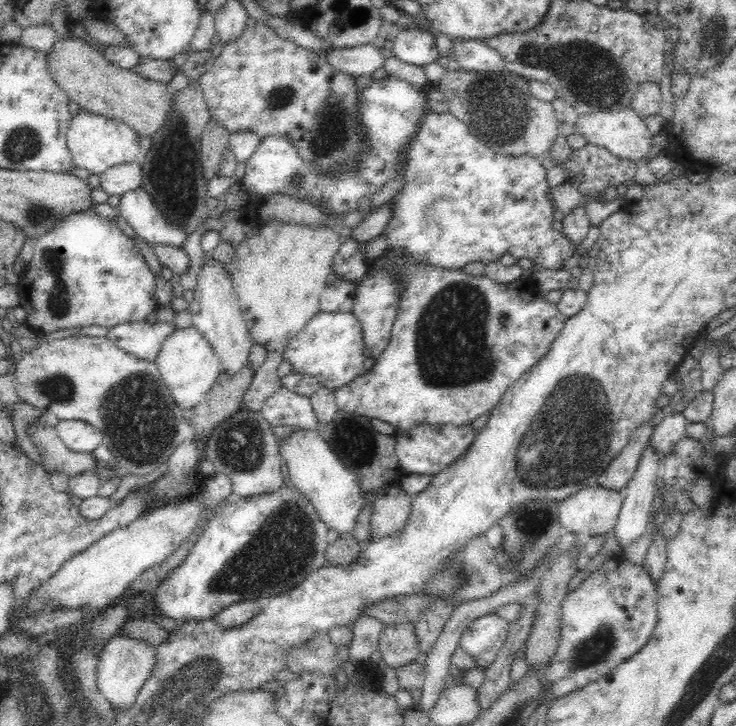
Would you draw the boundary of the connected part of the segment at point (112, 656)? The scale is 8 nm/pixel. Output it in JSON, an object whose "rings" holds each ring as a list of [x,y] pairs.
{"rings":[[[110,637],[102,646],[96,669],[98,691],[112,703],[115,710],[128,710],[136,696],[149,678],[152,667],[156,665],[157,647],[132,637]]]}

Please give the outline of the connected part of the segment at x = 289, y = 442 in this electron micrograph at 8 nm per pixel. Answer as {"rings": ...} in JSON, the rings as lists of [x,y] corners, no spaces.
{"rings":[[[298,428],[284,439],[277,440],[280,456],[286,460],[289,468],[291,484],[296,485],[296,489],[300,489],[300,493],[312,501],[320,519],[330,529],[336,529],[338,536],[351,535],[366,494],[358,476],[342,464],[319,431]]]}

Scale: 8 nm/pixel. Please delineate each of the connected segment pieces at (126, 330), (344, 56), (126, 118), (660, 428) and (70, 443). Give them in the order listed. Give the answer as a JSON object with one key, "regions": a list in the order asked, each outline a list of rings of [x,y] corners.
{"regions":[[[[147,320],[123,322],[110,327],[105,336],[124,352],[152,362],[158,356],[162,341],[175,329],[173,322],[150,323]]],[[[373,43],[348,48],[334,47],[330,52],[320,50],[316,55],[322,55],[334,69],[353,77],[372,75],[378,68],[384,67],[385,60],[380,49]]],[[[69,32],[64,39],[57,36],[51,51],[45,55],[52,80],[68,95],[71,102],[79,104],[80,109],[92,114],[118,119],[133,128],[139,136],[154,136],[167,120],[167,114],[171,112],[173,96],[167,84],[144,78],[133,70],[120,68],[106,60],[100,48],[92,47],[74,33]]],[[[673,409],[664,411],[660,418],[660,422],[654,427],[648,442],[652,447],[656,447],[656,451],[663,458],[685,435],[685,426],[688,422],[682,413],[680,414]]],[[[62,420],[55,429],[64,445],[74,452],[92,453],[103,444],[102,432],[86,422]]]]}

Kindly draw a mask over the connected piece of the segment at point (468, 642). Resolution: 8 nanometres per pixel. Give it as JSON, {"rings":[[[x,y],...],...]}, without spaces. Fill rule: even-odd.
{"rings":[[[496,613],[476,618],[462,634],[459,648],[468,652],[478,667],[486,669],[494,663],[508,640],[509,622]]]}

